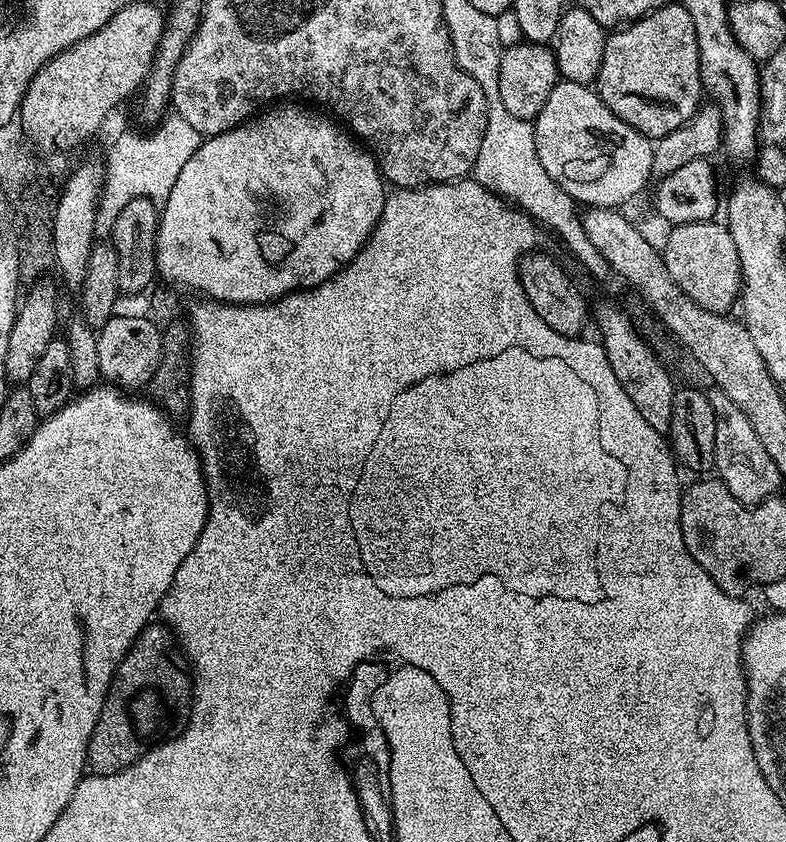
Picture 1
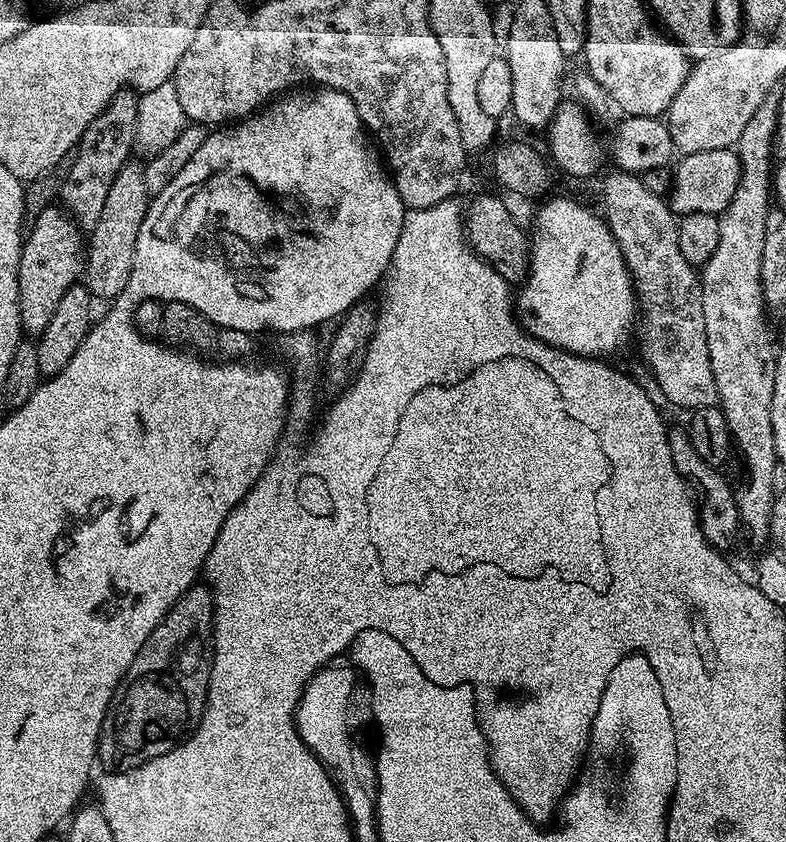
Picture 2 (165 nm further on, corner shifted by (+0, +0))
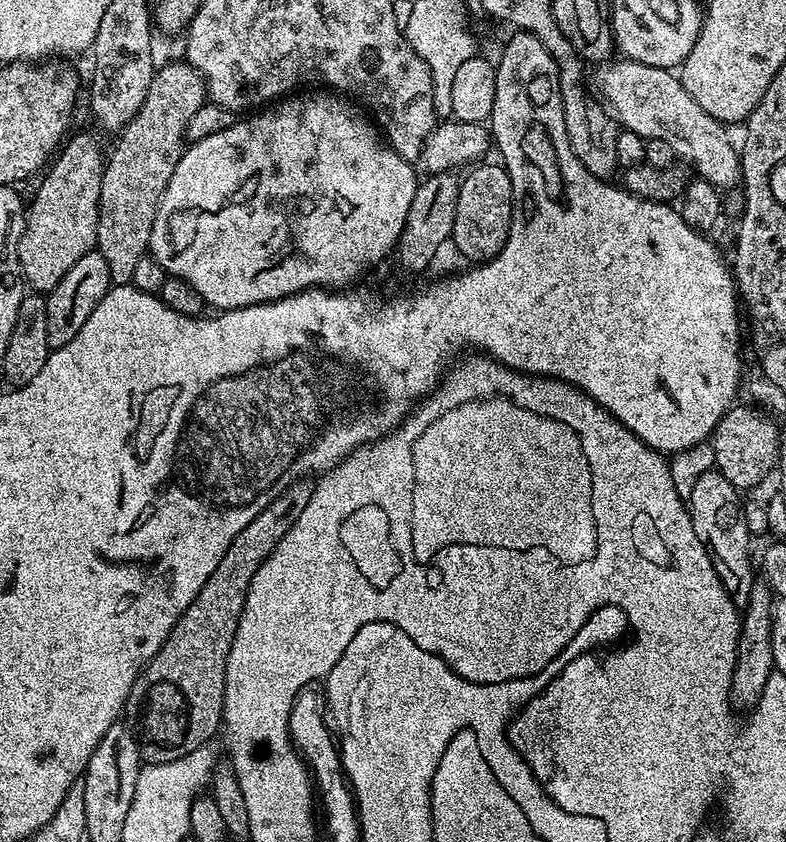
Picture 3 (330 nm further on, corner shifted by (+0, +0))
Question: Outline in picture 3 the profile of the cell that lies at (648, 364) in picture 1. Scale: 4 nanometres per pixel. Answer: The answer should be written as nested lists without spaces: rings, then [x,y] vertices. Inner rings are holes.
[[[715,468],[703,469],[696,477],[691,496],[686,500],[694,525],[694,534],[715,560],[724,568],[719,571],[728,597],[734,602],[737,611],[742,612],[749,606],[750,593],[756,583],[754,560],[750,558],[752,535],[744,514],[741,493],[726,477]]]

